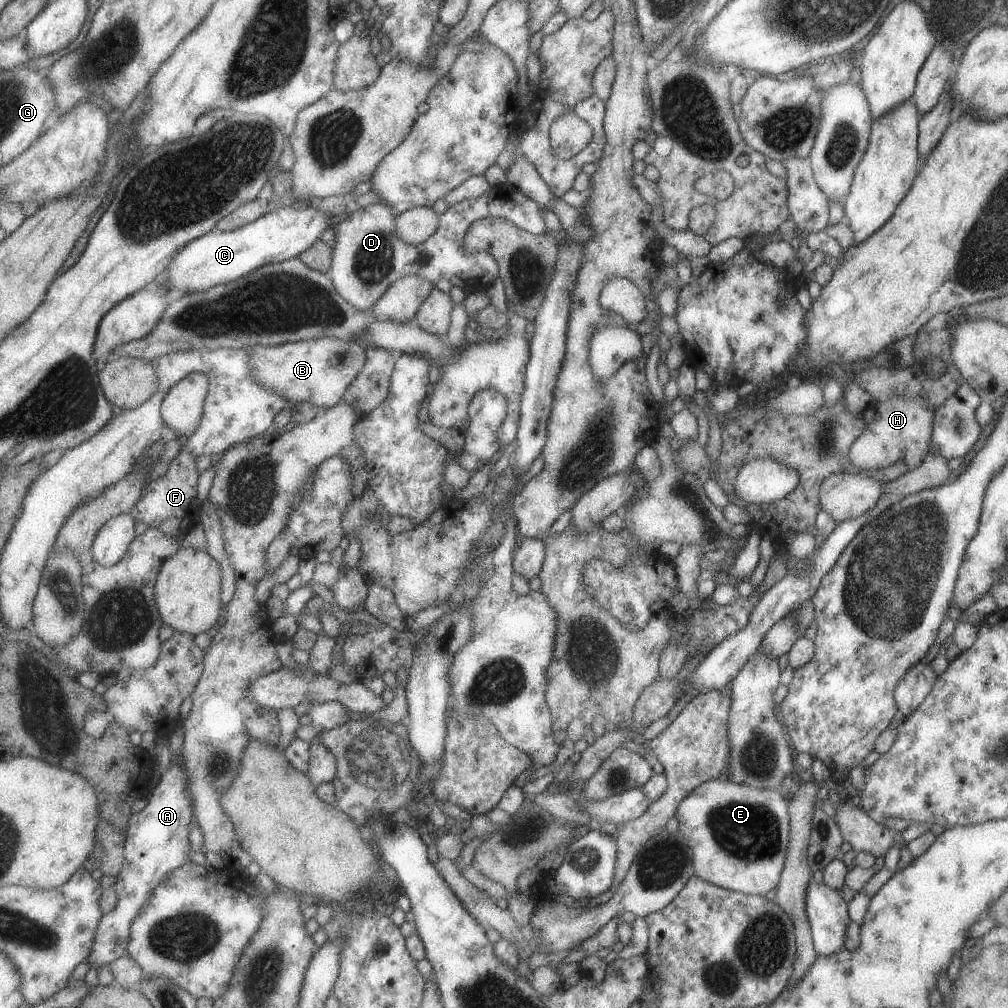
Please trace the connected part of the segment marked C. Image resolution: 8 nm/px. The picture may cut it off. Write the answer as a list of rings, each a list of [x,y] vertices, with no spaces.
[[[279,208],[243,228],[232,231],[215,228],[175,254],[171,266],[165,270],[167,288],[178,295],[201,292],[239,280],[262,266],[299,257],[319,241],[329,224],[331,216],[317,208]]]

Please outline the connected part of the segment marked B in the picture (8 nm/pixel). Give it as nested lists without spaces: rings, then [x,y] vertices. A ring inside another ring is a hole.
[[[335,337],[304,340],[277,346],[255,346],[250,350],[249,362],[255,380],[277,392],[279,396],[296,402],[310,402],[324,411],[343,399],[347,388],[357,379],[368,358],[368,349],[362,344]]]

